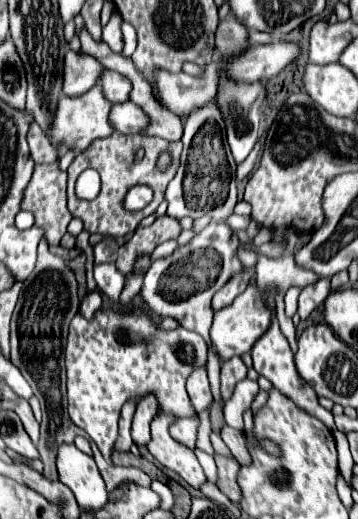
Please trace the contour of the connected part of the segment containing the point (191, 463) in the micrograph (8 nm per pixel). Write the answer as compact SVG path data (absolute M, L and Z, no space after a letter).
M159 412L153 418L151 442L147 444L147 448L153 454L153 458L159 460L165 468L177 472L193 488L199 488L203 482L207 482L207 478L197 462L195 452L191 448L187 448L185 444L171 438L171 434L169 434L171 422L175 422L175 418L165 412Z

